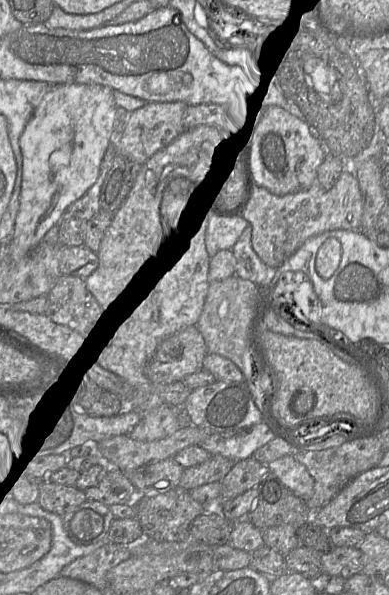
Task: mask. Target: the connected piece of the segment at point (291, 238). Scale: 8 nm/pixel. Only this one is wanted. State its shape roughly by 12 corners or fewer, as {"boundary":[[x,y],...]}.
{"boundary":[[357,178],[252,194],[253,249],[277,269],[314,237],[360,231]]}

